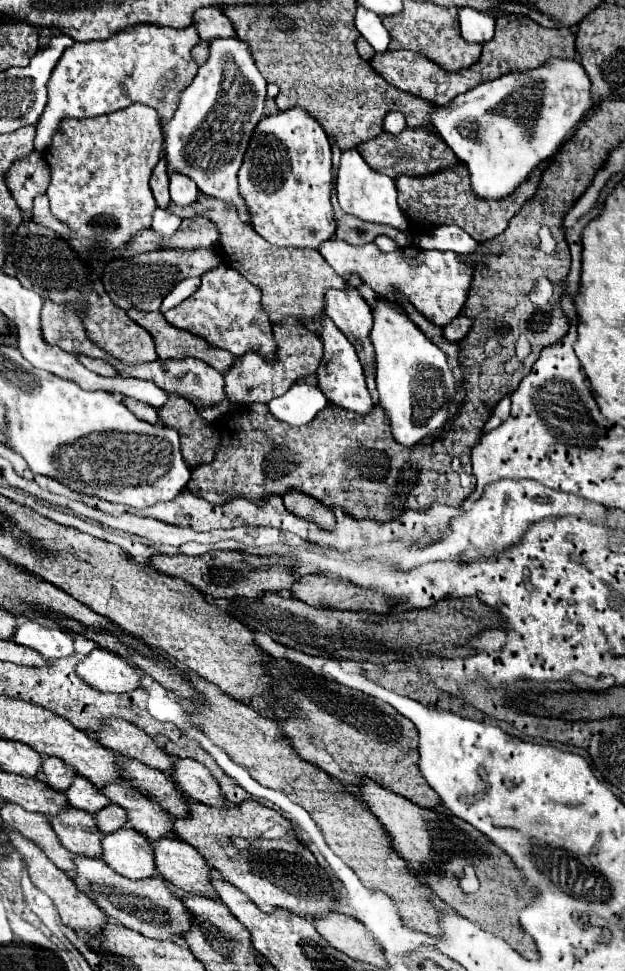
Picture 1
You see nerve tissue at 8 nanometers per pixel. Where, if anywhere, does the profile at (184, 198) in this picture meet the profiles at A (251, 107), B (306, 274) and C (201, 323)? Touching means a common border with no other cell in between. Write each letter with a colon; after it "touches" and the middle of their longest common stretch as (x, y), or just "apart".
A: touches (189, 178)
B: touches (186, 206)
C: apart

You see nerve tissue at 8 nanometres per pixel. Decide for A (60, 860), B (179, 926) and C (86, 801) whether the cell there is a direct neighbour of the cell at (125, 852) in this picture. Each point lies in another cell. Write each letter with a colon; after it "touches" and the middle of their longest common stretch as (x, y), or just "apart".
A: apart
B: touches (120, 873)
C: apart

